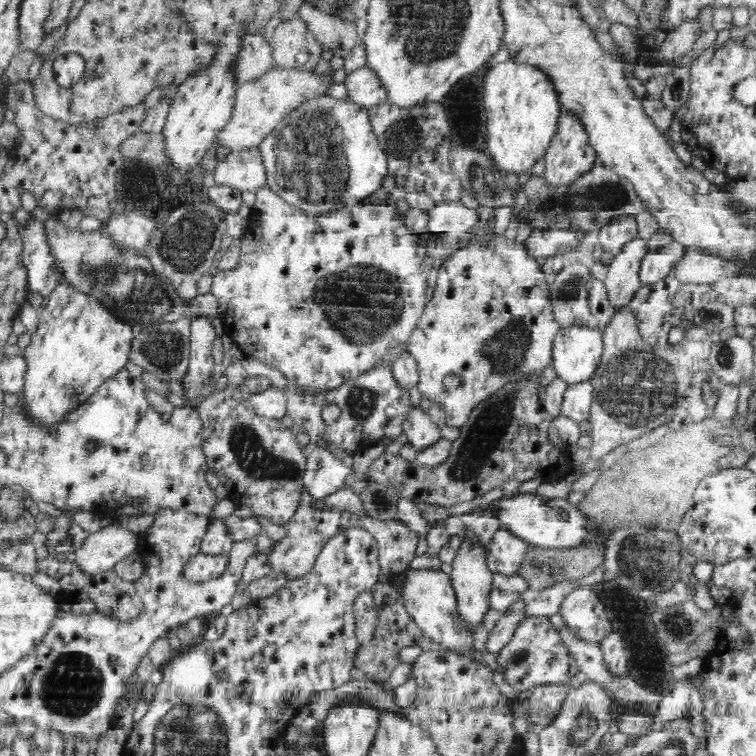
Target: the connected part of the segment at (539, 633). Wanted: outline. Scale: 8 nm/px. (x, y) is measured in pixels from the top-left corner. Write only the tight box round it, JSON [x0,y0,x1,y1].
[496,616,579,693]

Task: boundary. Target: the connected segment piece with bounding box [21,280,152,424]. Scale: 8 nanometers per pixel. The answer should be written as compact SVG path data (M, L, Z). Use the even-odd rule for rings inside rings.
M68 281L60 284L47 296L48 302L44 308L39 309L38 328L31 334L31 342L23 351L22 356L28 365L24 390L22 395L27 400L27 410L34 419L40 423L52 424L62 420L63 416L77 404L82 404L107 378L118 374L125 368L133 339L144 326L152 326L151 322L144 320L130 320L116 315L110 308L110 300L92 297Z

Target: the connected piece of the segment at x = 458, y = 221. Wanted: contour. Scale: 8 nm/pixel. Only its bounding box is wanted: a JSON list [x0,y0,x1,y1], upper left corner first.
[429,199,480,237]

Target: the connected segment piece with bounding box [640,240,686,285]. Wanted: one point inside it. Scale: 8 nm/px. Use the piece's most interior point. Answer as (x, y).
(657, 266)

